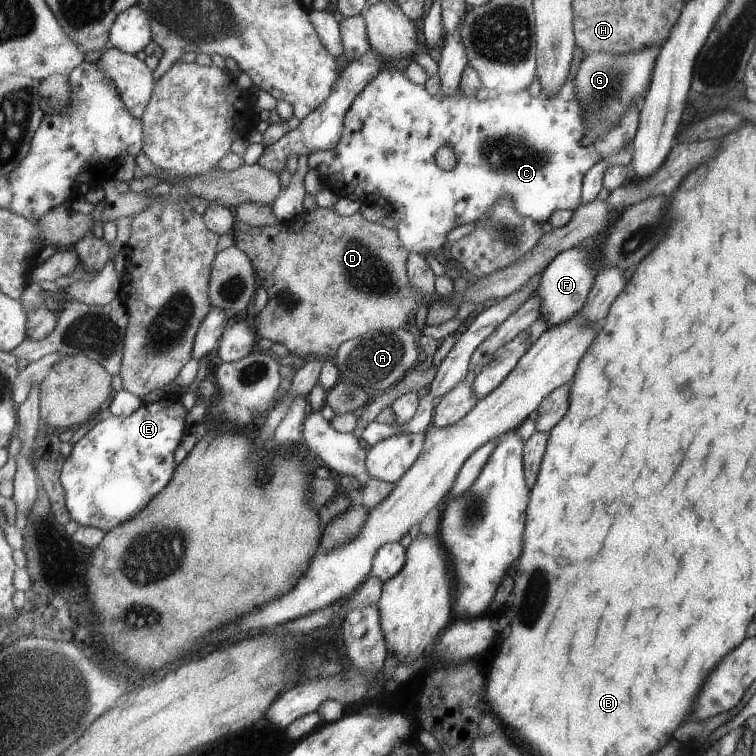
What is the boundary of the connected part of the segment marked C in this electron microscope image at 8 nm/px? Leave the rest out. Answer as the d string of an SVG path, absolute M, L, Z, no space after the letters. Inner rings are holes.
M576 44L574 48L574 58L570 62L570 72L566 76L566 82L560 86L560 90L554 94L554 97L550 96L544 88L541 88L538 92L538 96L533 96L532 93L528 93L528 90L520 90L520 92L514 92L513 94L507 94L502 92L494 98L486 98L485 100L478 100L475 96L465 96L463 93L454 94L454 96L448 96L444 90L441 90L436 94L436 96L430 96L425 86L419 86L414 84L408 79L405 72L402 70L397 70L396 67L390 66L382 72L378 72L371 82L366 84L366 88L356 96L352 106L348 109L345 115L345 122L343 128L343 136L340 138L339 144L336 144L332 150L317 151L312 153L308 157L308 167L309 169L317 170L326 186L334 190L339 197L346 197L352 194L352 197L358 198L361 204L371 205L371 206L381 206L385 210L386 216L393 218L398 226L397 233L398 238L401 240L402 246L408 250L409 254L421 254L425 257L433 255L436 250L442 248L447 242L447 234L462 225L470 224L480 220L482 216L486 216L486 212L490 208L494 208L494 204L500 200L500 196L504 198L510 198L514 202L514 208L518 214L532 218L533 220L538 220L540 223L548 221L548 218L556 212L556 210L570 210L572 213L577 211L581 207L581 189L584 187L584 180L586 172L610 154L622 150L622 146L626 144L631 144L634 136L637 135L637 130L640 127L641 122L641 110L642 104L640 100L634 100L630 104L630 108L618 118L618 123L614 122L614 126L610 126L608 132L600 134L594 142L585 145L582 138L588 134L588 122L586 122L586 108L582 106L582 100L578 100L578 92L576 92L576 72L580 68L580 62L590 56L590 52L583 50ZM444 144L450 144L454 148L457 154L457 165L453 170L444 171L434 160L436 155L436 150Z

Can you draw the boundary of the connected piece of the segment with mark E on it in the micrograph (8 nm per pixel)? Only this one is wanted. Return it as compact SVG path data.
M165 395L156 402L144 402L130 416L109 415L98 422L88 434L84 434L74 444L61 471L60 483L65 491L66 507L71 519L79 526L100 528L106 533L134 519L170 483L177 471L174 450L184 436L184 418L186 406L182 404L180 396Z

